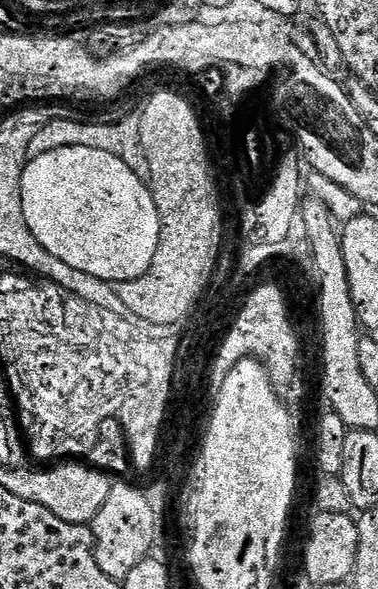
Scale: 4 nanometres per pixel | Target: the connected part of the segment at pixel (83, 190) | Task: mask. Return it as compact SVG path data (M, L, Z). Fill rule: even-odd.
M58 148L55 151L45 152L42 156L36 156L35 159L27 161L26 165L22 167L22 207L24 208L24 220L28 224L32 236L36 236L36 240L45 250L52 252L52 256L56 256L56 260L69 264L71 268L76 268L76 272L96 276L96 280L104 280L115 284L135 282L148 272L148 268L158 251L162 225L160 224L160 216L156 212L156 204L152 200L150 187L142 183L142 178L135 170L128 168L124 161L120 160L119 156L114 156L111 152L101 151L98 148Z

